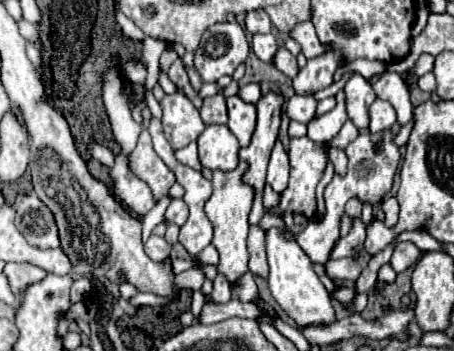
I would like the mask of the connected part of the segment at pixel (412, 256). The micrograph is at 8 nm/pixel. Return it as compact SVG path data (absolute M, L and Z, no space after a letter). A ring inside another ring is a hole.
M400 242L394 248L394 254L390 258L390 266L394 268L394 272L404 272L412 264L416 264L418 256L420 256L420 250L412 242Z

